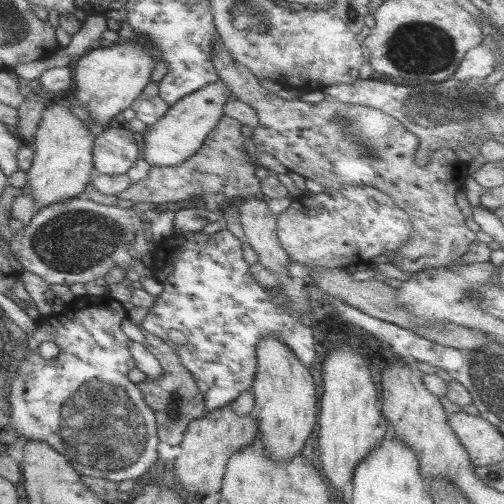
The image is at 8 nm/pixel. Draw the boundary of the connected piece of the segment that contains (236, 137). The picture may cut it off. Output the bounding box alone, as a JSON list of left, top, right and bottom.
[118,115,261,205]

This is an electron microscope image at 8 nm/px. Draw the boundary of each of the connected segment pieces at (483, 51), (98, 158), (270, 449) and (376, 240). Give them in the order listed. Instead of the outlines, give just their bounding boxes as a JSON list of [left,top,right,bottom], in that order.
[[452,44,494,82],[92,125,140,174],[249,334,318,462],[276,186,412,269]]

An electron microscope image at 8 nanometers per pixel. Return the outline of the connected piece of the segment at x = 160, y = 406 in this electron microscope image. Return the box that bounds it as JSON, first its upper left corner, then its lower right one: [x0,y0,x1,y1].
[137,324,208,446]

